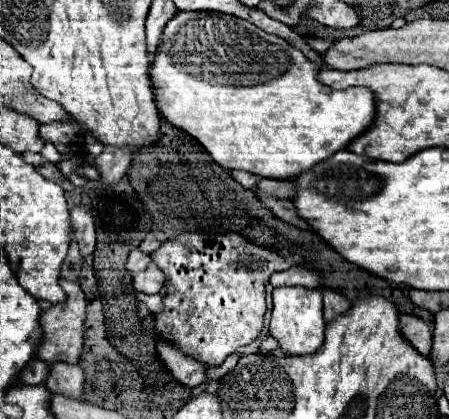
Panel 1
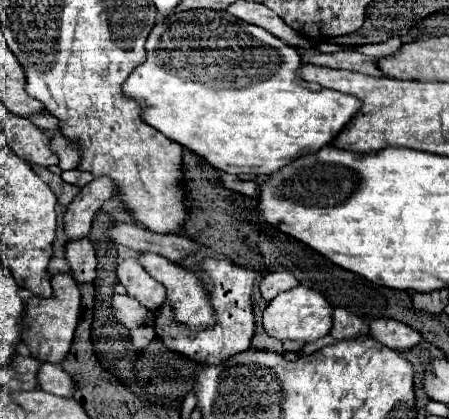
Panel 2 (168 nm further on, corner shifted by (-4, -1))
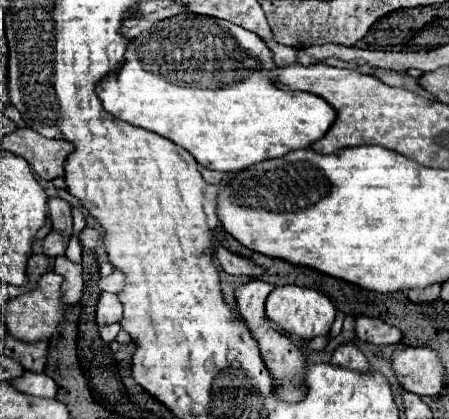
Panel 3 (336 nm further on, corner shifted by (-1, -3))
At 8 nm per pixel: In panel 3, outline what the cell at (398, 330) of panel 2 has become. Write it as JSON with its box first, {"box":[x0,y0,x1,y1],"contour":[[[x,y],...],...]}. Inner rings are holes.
{"box":[355,316,401,346],"contour":[[[359,316],[355,322],[355,334],[359,340],[377,344],[377,346],[387,346],[387,344],[397,344],[401,342],[401,330],[395,326],[385,324],[379,318],[369,318],[369,316]]]}

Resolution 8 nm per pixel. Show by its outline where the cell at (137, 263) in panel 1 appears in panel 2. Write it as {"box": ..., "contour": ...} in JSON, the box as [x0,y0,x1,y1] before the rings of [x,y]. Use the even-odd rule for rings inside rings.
{"box":[116,258,164,310],"contour":[[[126,258],[116,268],[118,282],[126,288],[128,296],[136,298],[148,310],[158,310],[164,304],[164,288],[138,264],[136,258]]]}

